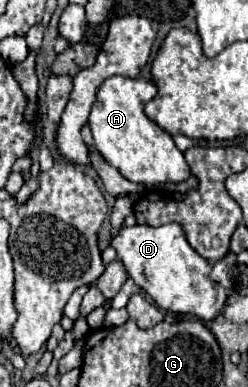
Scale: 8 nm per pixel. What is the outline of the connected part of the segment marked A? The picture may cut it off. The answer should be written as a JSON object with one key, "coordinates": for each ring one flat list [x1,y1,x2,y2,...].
{"coordinates":[[112,76,100,86,88,118,98,152,130,182,140,182,144,186,182,182,190,176,184,154,176,148,172,136,144,114,146,102,154,96,156,84,150,80]]}

